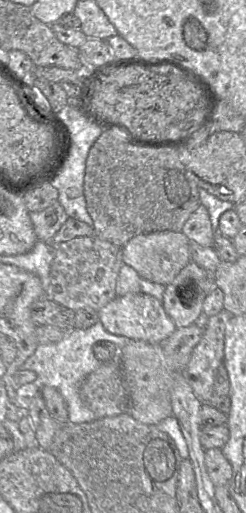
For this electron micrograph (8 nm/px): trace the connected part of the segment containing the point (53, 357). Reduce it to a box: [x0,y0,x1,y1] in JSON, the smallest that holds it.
[21,320,133,424]

